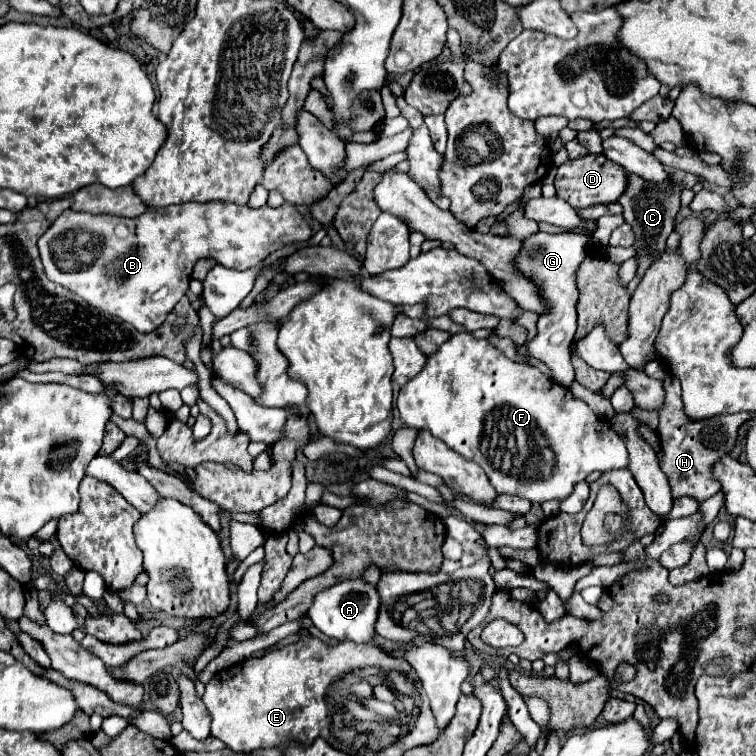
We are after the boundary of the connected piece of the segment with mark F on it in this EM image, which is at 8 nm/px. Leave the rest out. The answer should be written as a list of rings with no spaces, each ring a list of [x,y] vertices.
[[[462,332],[462,334],[454,334],[446,344],[440,346],[440,350],[432,356],[428,356],[428,364],[422,368],[420,376],[412,378],[408,384],[404,384],[404,388],[400,390],[398,394],[398,410],[400,410],[400,418],[406,426],[410,428],[416,428],[416,430],[430,430],[434,438],[442,440],[448,444],[448,448],[452,448],[454,452],[462,454],[464,458],[480,464],[492,486],[496,488],[498,494],[514,494],[514,496],[520,496],[520,498],[526,498],[530,502],[546,502],[546,500],[564,500],[572,494],[574,486],[578,482],[582,482],[590,472],[594,470],[600,470],[600,472],[608,472],[608,470],[616,470],[616,468],[628,468],[628,450],[626,450],[626,444],[624,440],[612,430],[610,424],[604,424],[592,410],[586,402],[582,402],[580,398],[576,398],[568,388],[556,384],[556,382],[550,382],[538,368],[534,366],[526,366],[526,364],[518,364],[510,358],[506,358],[498,348],[494,348],[488,340],[476,340],[470,332]]]

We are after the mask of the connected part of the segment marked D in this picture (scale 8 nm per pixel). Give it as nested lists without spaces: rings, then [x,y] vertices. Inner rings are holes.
[[[588,154],[588,156],[578,158],[578,160],[568,160],[558,168],[556,176],[558,178],[556,178],[554,186],[558,190],[558,198],[566,200],[574,208],[586,208],[586,206],[592,206],[592,204],[616,202],[626,188],[624,168],[620,168],[618,164],[612,164],[606,156]]]

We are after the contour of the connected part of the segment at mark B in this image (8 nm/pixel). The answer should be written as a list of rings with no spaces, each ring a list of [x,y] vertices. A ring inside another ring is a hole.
[[[188,202],[172,208],[148,210],[138,218],[120,218],[106,214],[94,216],[88,212],[68,210],[44,232],[44,236],[38,240],[38,248],[46,268],[46,276],[52,282],[62,284],[64,288],[82,296],[92,306],[132,324],[138,332],[154,332],[172,312],[174,304],[186,294],[192,266],[200,258],[214,258],[226,268],[246,270],[264,262],[278,248],[306,242],[310,236],[312,230],[308,222],[296,210],[296,206],[288,202],[278,208],[250,208],[228,202]]]

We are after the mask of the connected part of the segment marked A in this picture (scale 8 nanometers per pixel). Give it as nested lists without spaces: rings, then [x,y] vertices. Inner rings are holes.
[[[362,578],[344,580],[332,588],[326,588],[314,596],[312,606],[308,608],[308,616],[314,626],[326,634],[328,638],[336,640],[352,640],[352,642],[370,642],[376,624],[376,608],[380,606],[380,594],[376,586],[364,582]]]

